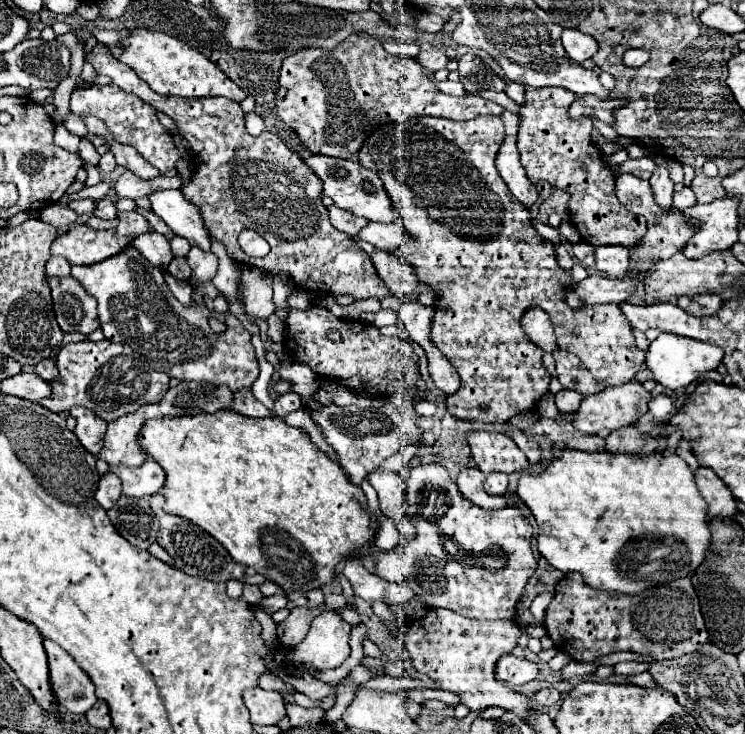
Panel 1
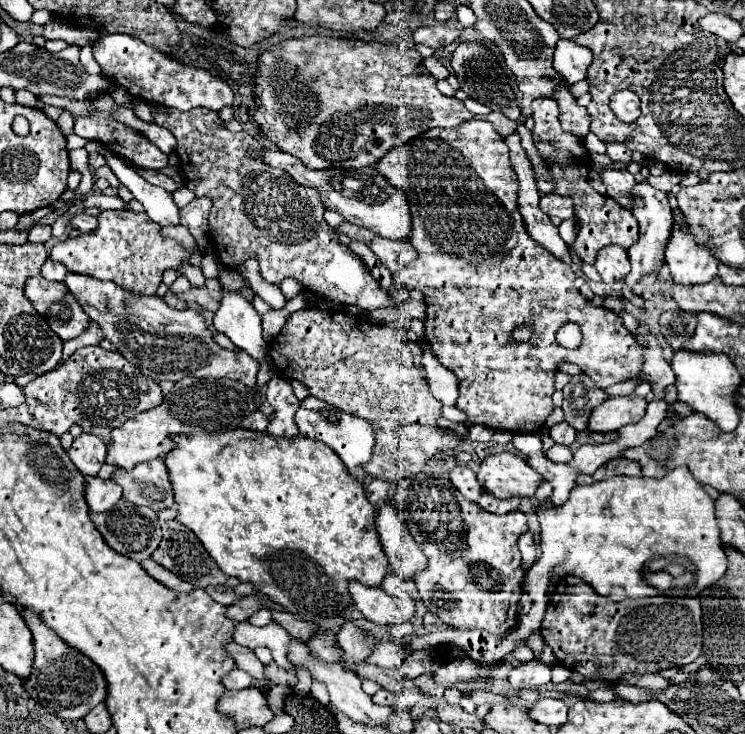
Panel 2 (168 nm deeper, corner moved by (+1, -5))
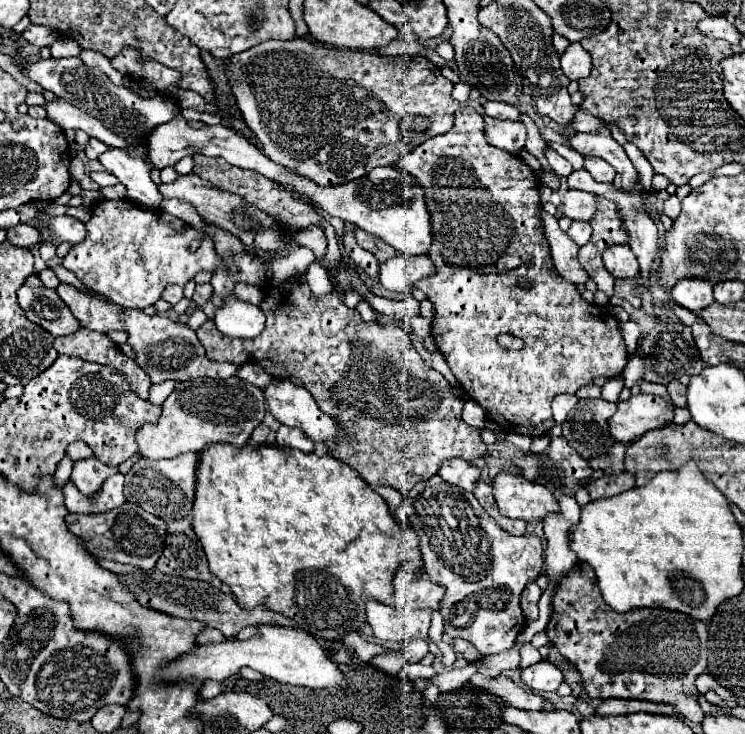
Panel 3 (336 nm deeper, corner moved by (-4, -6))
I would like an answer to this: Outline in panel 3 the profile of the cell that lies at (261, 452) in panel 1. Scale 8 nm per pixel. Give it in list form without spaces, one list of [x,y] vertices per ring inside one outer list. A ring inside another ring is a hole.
[[[254,442],[246,444],[244,448],[228,446],[228,444],[214,444],[208,446],[202,452],[202,462],[198,466],[198,482],[196,482],[196,500],[194,500],[194,532],[198,540],[204,546],[210,570],[214,576],[218,576],[224,584],[230,586],[236,602],[242,608],[256,608],[264,606],[266,610],[278,612],[282,616],[290,616],[300,628],[310,632],[314,638],[324,640],[340,640],[344,634],[352,630],[360,630],[366,624],[366,602],[378,600],[382,604],[394,604],[394,588],[392,580],[398,568],[408,570],[410,574],[422,574],[424,562],[420,554],[420,542],[412,528],[400,528],[396,520],[390,514],[388,504],[382,500],[380,494],[376,494],[370,484],[366,484],[356,470],[342,464],[340,460],[332,458],[330,454],[318,456],[318,454],[306,454],[300,450],[280,450],[278,446],[254,446]]]

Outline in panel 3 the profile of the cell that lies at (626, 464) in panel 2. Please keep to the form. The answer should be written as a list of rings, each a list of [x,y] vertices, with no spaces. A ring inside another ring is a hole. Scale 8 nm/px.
[[[628,472],[604,474],[600,480],[592,480],[590,486],[586,486],[592,502],[602,500],[602,498],[612,498],[612,496],[622,494],[632,488],[634,488],[634,478]]]

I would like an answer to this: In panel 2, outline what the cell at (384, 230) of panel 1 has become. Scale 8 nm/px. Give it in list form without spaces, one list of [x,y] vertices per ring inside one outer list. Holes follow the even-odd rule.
[[[375,237],[369,243],[369,247],[379,257],[379,261],[383,261],[389,267],[393,275],[407,263],[411,263],[413,257],[417,257],[417,251],[409,241],[389,241],[385,237]]]

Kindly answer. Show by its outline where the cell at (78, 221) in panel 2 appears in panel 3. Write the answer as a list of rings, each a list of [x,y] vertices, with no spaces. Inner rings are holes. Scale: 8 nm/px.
[[[66,214],[54,216],[50,222],[46,220],[44,224],[36,226],[38,232],[42,234],[42,244],[54,244],[60,246],[62,242],[70,242],[72,246],[82,242],[86,236],[86,228],[82,222],[78,222],[76,218],[70,218]]]

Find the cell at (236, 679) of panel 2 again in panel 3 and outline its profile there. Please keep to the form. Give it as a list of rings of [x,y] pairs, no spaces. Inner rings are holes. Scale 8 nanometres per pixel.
[[[204,682],[204,684],[200,684],[200,688],[198,688],[200,700],[208,700],[208,698],[216,696],[218,692],[222,692],[222,684],[220,684],[220,682]]]

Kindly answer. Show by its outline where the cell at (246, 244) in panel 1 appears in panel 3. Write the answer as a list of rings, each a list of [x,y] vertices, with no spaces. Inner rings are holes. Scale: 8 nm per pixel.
[[[100,200],[92,210],[92,218],[86,222],[86,238],[80,244],[70,248],[70,252],[62,260],[62,266],[74,272],[76,278],[86,288],[108,296],[118,306],[146,308],[146,306],[152,306],[160,298],[160,292],[168,284],[184,286],[200,270],[214,272],[220,266],[220,258],[216,256],[210,240],[200,230],[196,230],[194,226],[182,222],[180,218],[172,214],[166,214],[162,210],[146,210],[130,200]],[[192,240],[200,240],[200,246],[196,252],[188,250],[188,244]]]

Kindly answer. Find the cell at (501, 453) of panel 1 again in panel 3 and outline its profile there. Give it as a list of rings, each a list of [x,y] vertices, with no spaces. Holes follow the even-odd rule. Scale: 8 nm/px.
[[[502,472],[494,480],[494,498],[500,512],[514,520],[524,520],[530,524],[542,522],[548,514],[560,510],[554,494],[546,486],[532,484],[530,480]]]

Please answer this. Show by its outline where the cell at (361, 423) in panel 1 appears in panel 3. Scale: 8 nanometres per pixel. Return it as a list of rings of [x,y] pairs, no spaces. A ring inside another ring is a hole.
[[[274,378],[270,382],[270,386],[264,388],[264,398],[266,398],[266,404],[272,412],[272,416],[280,422],[280,424],[286,424],[286,426],[294,426],[294,428],[300,428],[302,432],[306,432],[308,438],[312,438],[316,444],[328,444],[332,442],[334,438],[340,438],[342,432],[338,428],[338,424],[326,416],[324,412],[320,412],[318,404],[314,402],[312,394],[304,388],[304,386],[294,386],[290,380],[278,380]]]

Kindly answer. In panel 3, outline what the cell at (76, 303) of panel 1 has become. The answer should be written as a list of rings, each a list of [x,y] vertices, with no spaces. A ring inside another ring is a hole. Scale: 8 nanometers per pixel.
[[[36,274],[26,278],[26,282],[20,286],[18,306],[24,310],[30,322],[42,326],[52,336],[66,336],[80,328],[78,320],[58,298],[56,290],[44,288]]]

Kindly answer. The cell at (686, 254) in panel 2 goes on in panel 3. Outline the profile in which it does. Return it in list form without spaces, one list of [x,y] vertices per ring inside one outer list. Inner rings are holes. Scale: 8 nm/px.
[[[684,278],[672,290],[672,298],[682,308],[700,314],[700,310],[704,310],[706,306],[710,306],[714,302],[712,284],[706,280],[700,280],[700,278]]]

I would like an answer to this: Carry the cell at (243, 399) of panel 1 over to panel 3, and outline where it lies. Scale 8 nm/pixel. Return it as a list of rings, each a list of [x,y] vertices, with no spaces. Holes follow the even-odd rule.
[[[262,424],[262,426],[256,426],[254,428],[254,432],[252,432],[252,438],[250,438],[252,442],[256,442],[256,444],[266,444],[266,446],[272,446],[274,444],[274,440],[276,440],[276,432],[272,432],[266,424]]]

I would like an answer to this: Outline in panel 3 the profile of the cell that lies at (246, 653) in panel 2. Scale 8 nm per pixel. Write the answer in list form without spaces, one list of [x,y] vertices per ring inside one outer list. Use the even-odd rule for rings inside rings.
[[[210,626],[202,628],[202,632],[196,636],[196,644],[208,644],[208,642],[222,642],[224,636],[220,630],[214,630]]]

